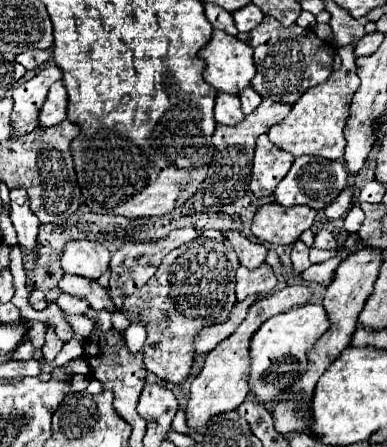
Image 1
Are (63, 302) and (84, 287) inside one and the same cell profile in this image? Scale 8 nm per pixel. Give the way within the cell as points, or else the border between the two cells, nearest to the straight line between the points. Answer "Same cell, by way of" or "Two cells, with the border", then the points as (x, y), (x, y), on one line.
Two cells, with the border (63, 293), (73, 294), (74, 296), (85, 298), (90, 303), (91, 308)

